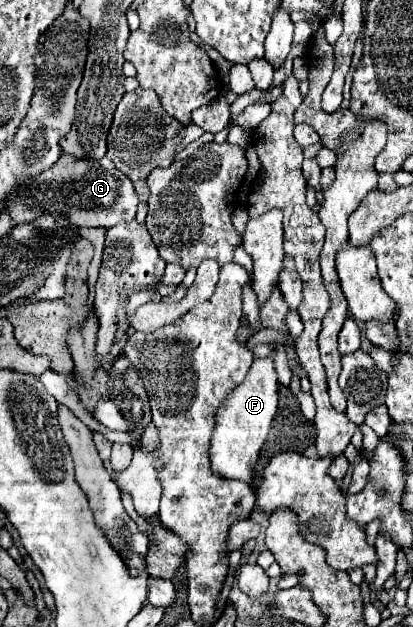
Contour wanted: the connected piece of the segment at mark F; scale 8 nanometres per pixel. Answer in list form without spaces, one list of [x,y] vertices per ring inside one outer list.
[[[269,357],[255,359],[245,381],[227,397],[217,413],[217,425],[211,441],[211,469],[225,479],[239,479],[253,485],[253,473],[259,451],[271,431],[277,413],[277,373]]]

